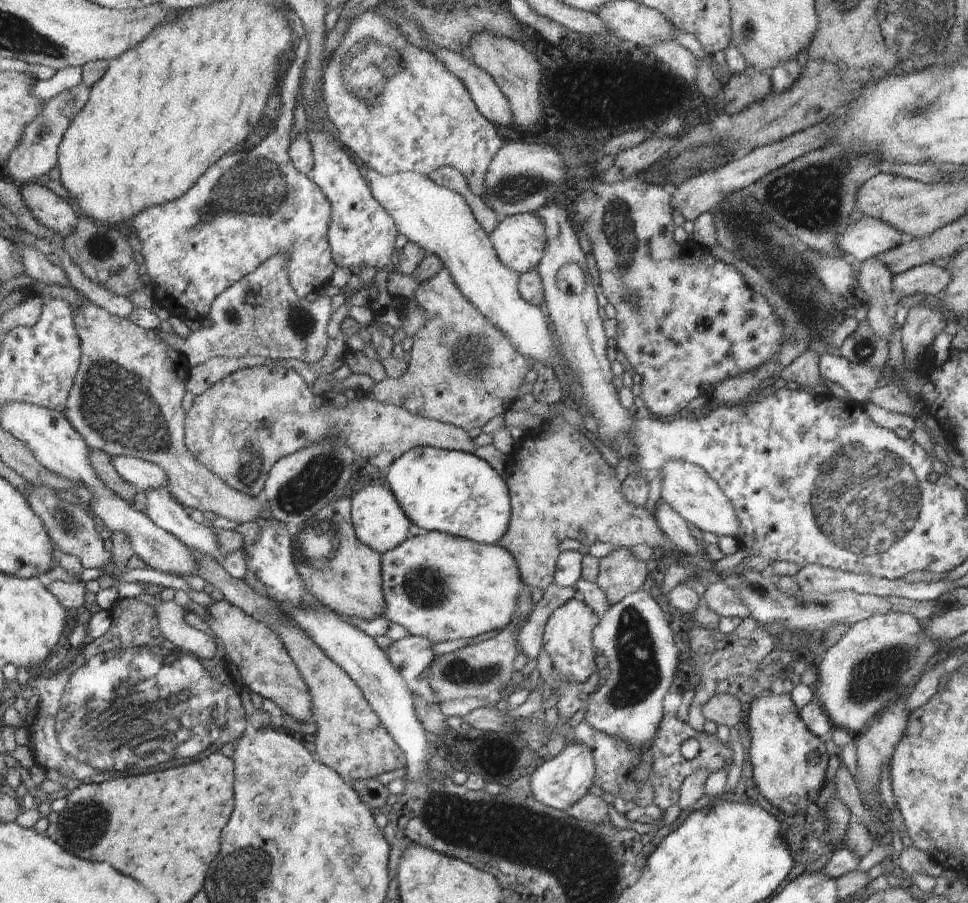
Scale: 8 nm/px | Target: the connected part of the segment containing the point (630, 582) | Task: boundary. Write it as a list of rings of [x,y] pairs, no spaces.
[[[616,547],[603,559],[599,559],[599,573],[595,583],[612,605],[628,595],[647,589],[646,563],[634,555],[628,547]]]

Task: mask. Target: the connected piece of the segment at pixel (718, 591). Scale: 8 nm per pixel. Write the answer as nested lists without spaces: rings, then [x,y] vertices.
[[[716,580],[706,586],[702,597],[706,599],[707,605],[720,616],[738,616],[746,618],[751,616],[750,609],[739,597],[737,590],[731,589],[726,583]]]

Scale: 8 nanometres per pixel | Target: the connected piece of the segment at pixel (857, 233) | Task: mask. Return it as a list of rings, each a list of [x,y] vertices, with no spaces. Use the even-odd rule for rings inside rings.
[[[864,216],[839,235],[837,245],[857,264],[905,240],[908,240],[906,233],[891,224]]]

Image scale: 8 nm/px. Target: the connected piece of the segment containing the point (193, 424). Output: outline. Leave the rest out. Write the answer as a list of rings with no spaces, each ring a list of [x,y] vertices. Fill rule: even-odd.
[[[256,365],[238,369],[210,386],[203,395],[195,397],[192,408],[185,414],[185,445],[192,456],[228,486],[253,497],[262,496],[268,473],[278,460],[334,431],[345,434],[348,446],[355,452],[355,458],[362,457],[368,461],[382,450],[390,452],[397,459],[414,447],[436,447],[465,453],[475,451],[474,439],[463,428],[423,419],[402,407],[378,402],[370,396],[364,395],[347,409],[338,410],[331,393],[322,396],[314,394],[297,371],[282,366]]]

